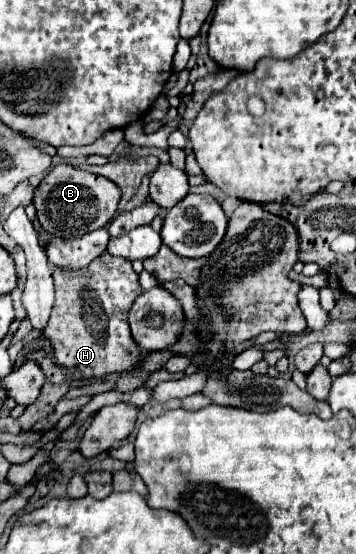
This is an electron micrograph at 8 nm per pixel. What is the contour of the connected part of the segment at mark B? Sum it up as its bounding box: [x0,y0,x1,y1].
[34,165,120,239]

